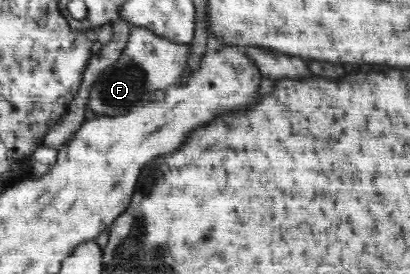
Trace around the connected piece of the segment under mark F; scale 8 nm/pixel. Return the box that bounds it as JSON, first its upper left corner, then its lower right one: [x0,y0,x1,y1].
[88,27,191,116]

